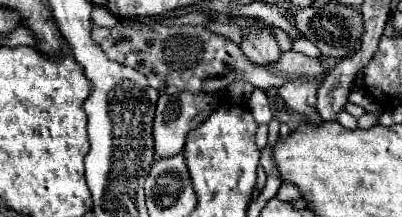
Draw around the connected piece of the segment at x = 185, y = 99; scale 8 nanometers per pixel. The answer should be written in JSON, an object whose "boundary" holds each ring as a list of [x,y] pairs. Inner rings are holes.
{"boundary":[[[177,93],[177,95],[161,95],[157,101],[157,109],[155,109],[155,119],[153,119],[153,153],[155,153],[155,161],[157,159],[167,159],[167,157],[175,157],[179,151],[183,151],[185,145],[185,135],[195,129],[213,109],[217,107],[215,95],[211,93]]]}

